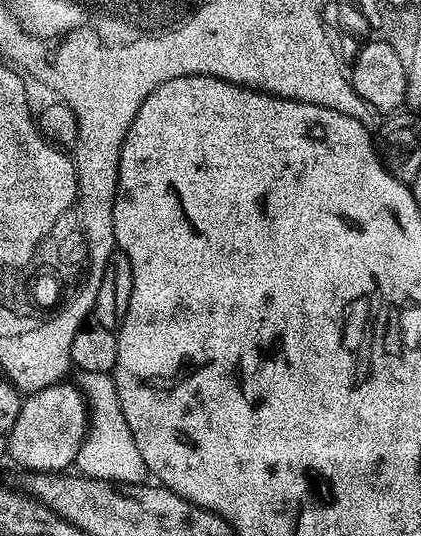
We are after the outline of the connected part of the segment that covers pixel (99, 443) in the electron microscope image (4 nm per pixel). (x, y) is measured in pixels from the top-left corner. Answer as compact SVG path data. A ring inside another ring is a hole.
M80 372L75 385L81 390L87 408L87 426L75 464L80 474L112 483L144 483L150 478L147 465L135 446L135 437L127 429L127 417L119 405L117 383L110 373Z

